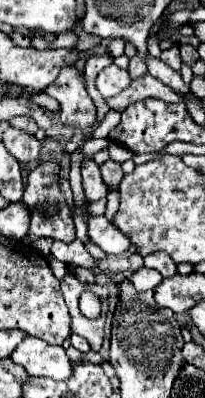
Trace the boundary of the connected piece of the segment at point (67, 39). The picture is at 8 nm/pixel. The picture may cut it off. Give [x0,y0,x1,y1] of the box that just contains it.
[50,31,78,49]

